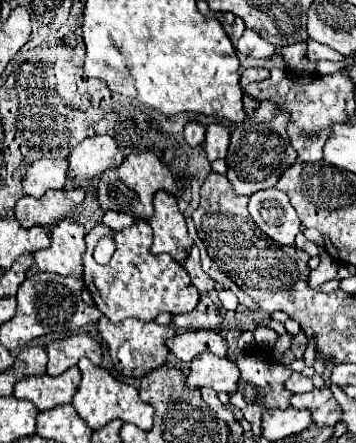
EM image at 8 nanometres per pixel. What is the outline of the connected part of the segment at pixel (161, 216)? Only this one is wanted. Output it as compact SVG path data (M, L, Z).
M158 192L154 196L154 216L148 222L154 230L154 244L150 252L152 254L166 252L176 262L184 264L194 242L188 236L184 216L180 214L176 204L176 196L170 192Z

